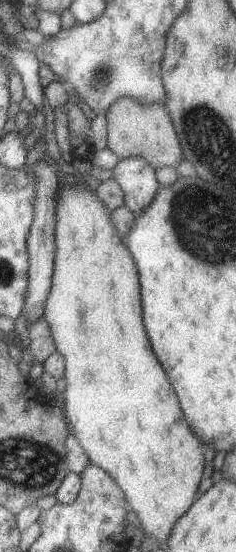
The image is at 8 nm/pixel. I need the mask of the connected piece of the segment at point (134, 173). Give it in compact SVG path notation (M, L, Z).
M132 156L120 159L113 167L112 179L123 191L123 205L137 216L153 200L158 189L155 171L142 158Z

